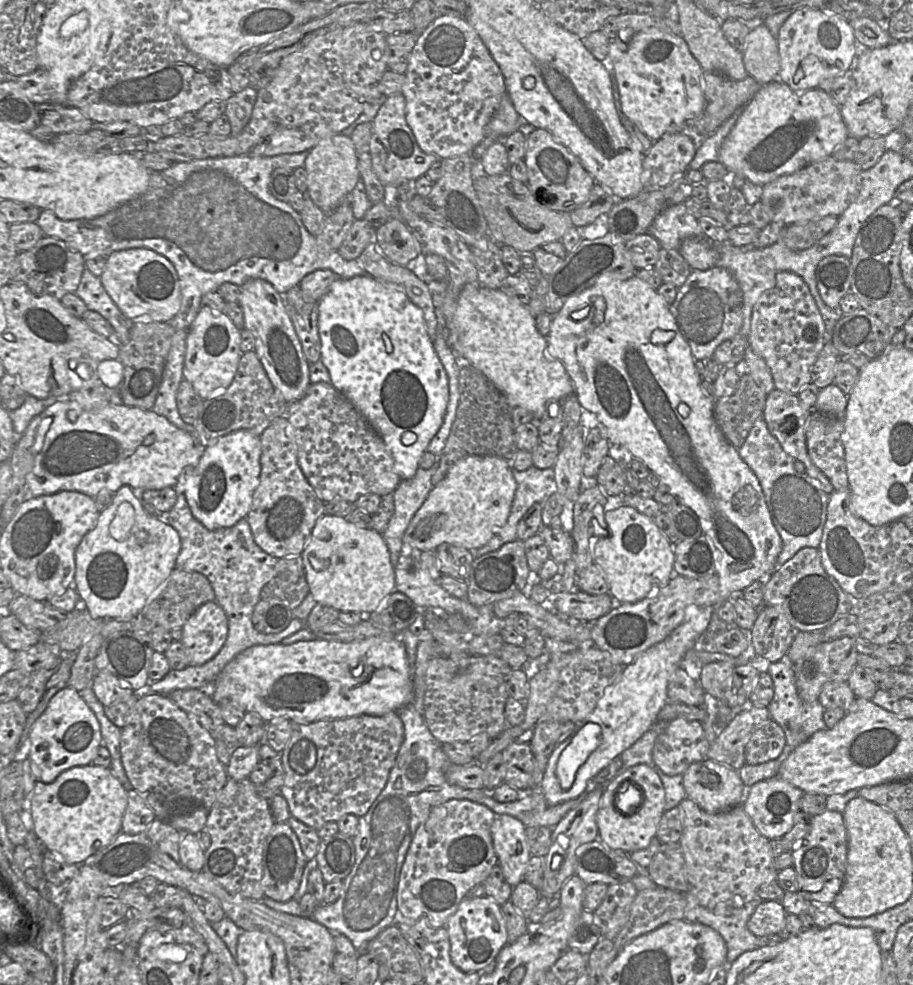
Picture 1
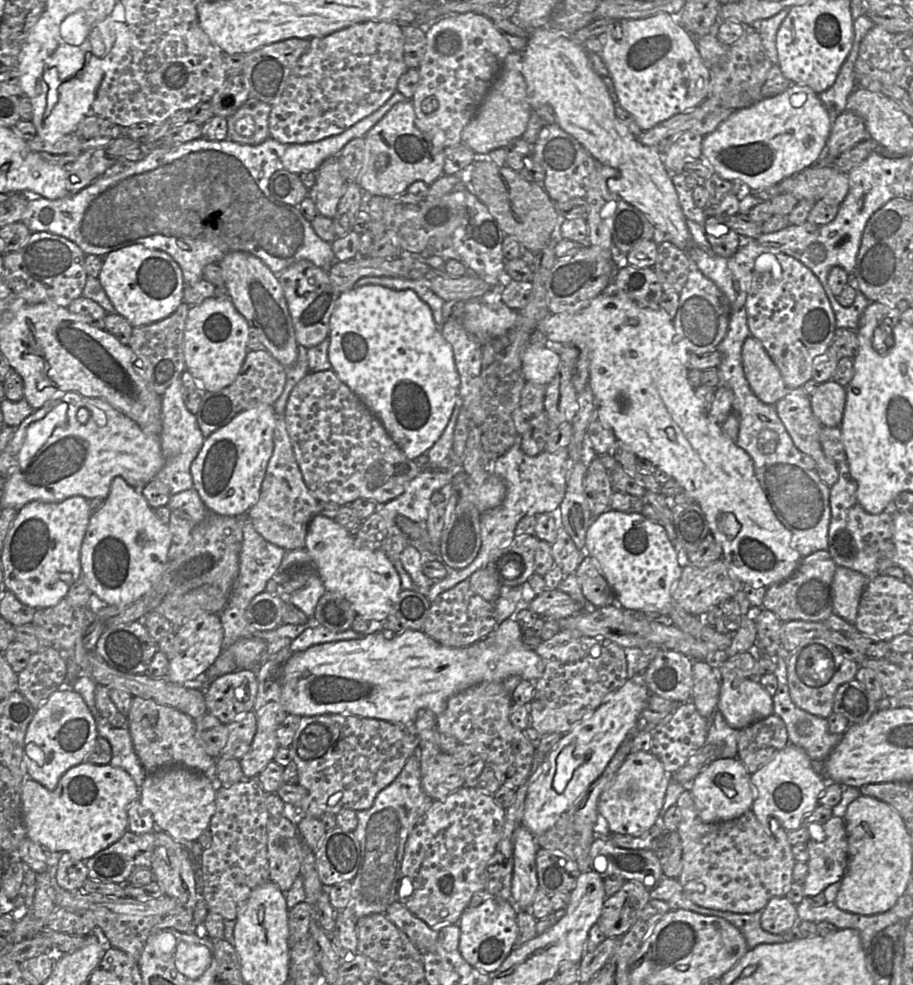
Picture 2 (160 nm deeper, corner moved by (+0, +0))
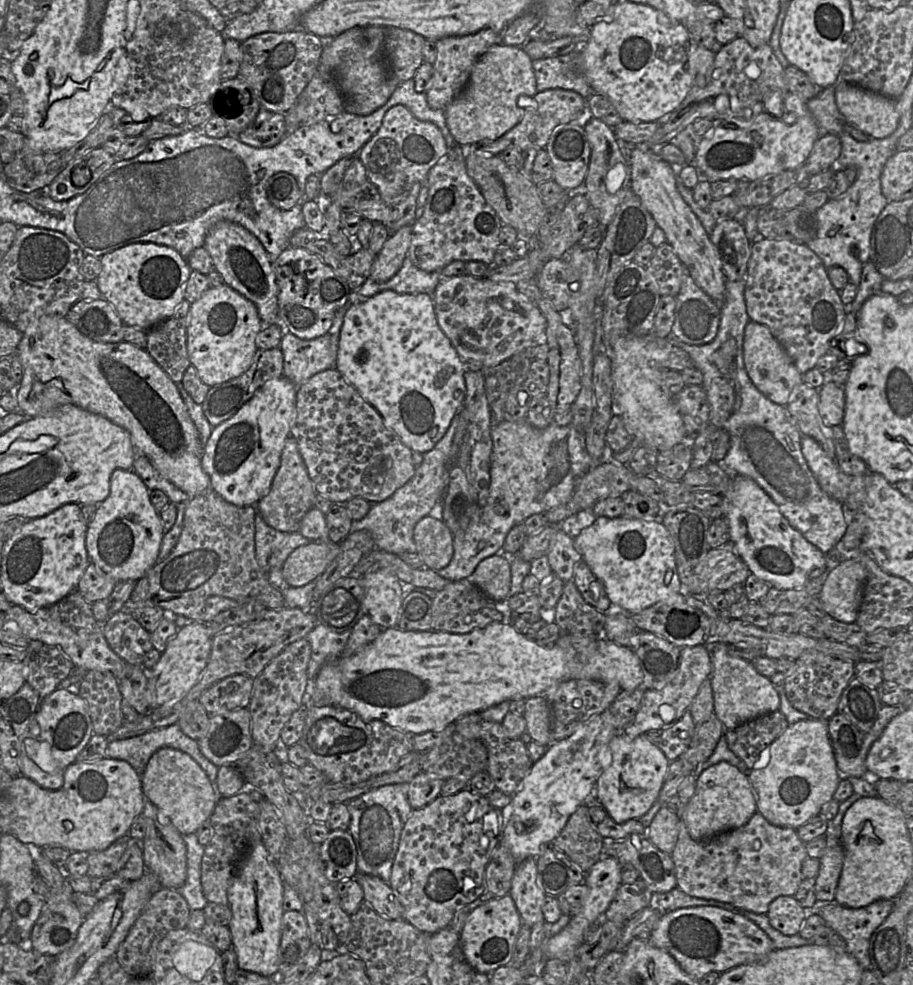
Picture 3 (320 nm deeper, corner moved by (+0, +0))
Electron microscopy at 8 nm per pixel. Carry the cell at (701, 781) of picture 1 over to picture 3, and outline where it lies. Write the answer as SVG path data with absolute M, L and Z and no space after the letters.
M721 761L703 771L683 812L683 821L694 840L708 840L717 834L745 825L753 816L756 801L748 777L732 764Z

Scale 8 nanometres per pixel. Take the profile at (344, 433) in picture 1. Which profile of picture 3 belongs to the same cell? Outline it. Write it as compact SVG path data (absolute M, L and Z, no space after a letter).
M336 368L319 372L297 387L290 435L297 441L315 491L332 504L345 504L352 498L379 503L415 474L413 451L385 426L377 410Z

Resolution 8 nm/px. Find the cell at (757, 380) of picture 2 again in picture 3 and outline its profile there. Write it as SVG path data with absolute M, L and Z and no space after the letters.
M752 320L748 322L743 354L746 372L756 388L772 402L786 407L793 389L803 383L804 376L767 326Z

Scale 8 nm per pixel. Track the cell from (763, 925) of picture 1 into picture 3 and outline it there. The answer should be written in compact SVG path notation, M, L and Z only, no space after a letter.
M779 896L766 913L770 925L787 936L797 935L808 916L808 909L800 906L794 896Z

